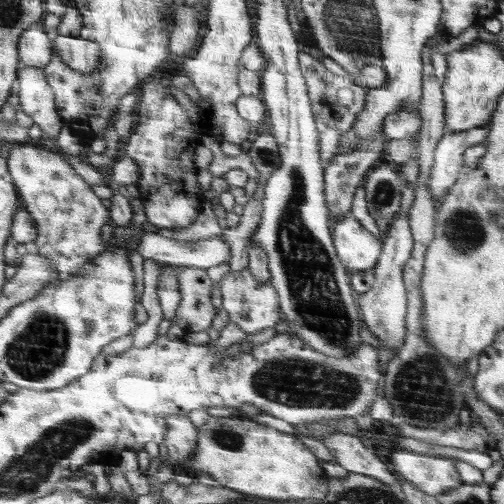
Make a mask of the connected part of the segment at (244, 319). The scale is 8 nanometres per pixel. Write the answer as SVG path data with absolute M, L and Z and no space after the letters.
M247 269L234 273L230 271L220 281L223 304L230 314L230 322L235 322L248 334L256 334L264 328L274 327L280 320L281 304L274 285L270 281L265 283L257 282L259 280Z

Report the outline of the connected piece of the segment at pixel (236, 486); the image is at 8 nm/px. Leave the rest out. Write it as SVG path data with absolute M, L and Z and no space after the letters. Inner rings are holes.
M212 417L200 426L196 455L188 466L197 474L205 473L224 487L237 492L277 501L322 499L328 478L322 464L296 436L261 425L252 417Z

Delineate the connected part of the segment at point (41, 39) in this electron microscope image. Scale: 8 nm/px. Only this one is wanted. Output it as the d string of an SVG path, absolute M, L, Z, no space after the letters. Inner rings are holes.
M37 25L23 34L20 51L24 69L26 67L44 69L53 62L55 56L52 38L48 36L48 31L42 25Z

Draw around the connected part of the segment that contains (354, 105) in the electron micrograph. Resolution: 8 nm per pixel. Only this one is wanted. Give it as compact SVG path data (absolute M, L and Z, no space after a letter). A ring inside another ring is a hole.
M300 33L299 36L300 54L298 54L298 58L300 58L300 68L304 70L304 74L308 74L306 86L308 86L308 96L310 96L310 102L312 102L312 112L314 112L314 120L316 120L316 126L318 126L318 133L320 134L319 153L321 163L323 167L326 167L337 154L336 150L338 150L338 144L340 144L344 133L352 129L354 121L356 121L356 115L363 109L368 86L363 87L356 84L353 75L352 77L343 77L332 74L321 61L312 58L306 52L311 47L306 35Z

